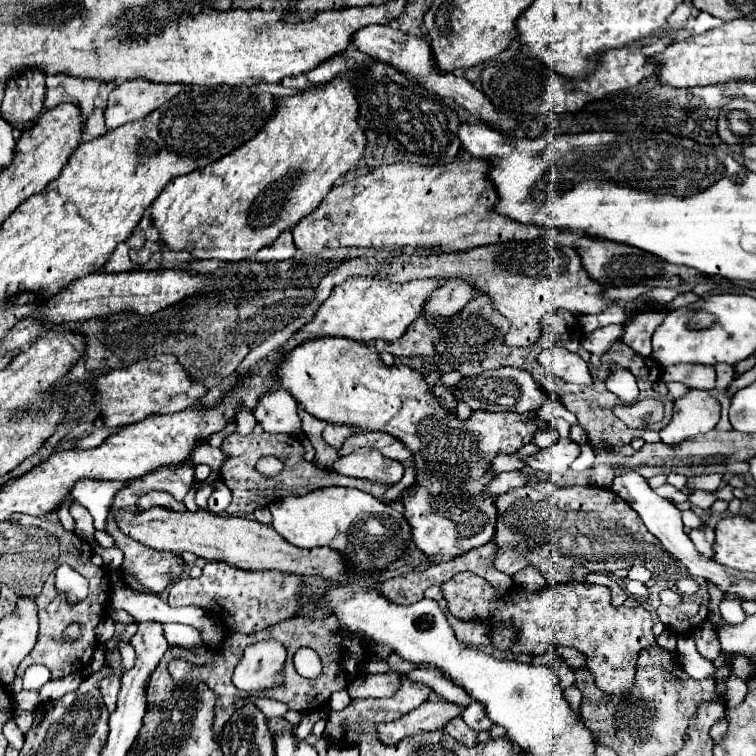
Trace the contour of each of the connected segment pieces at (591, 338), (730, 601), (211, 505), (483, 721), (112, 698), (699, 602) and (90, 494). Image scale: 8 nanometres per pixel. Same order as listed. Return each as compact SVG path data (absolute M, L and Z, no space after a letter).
M612 325L612 327L602 327L602 329L596 329L592 333L584 333L582 339L580 339L580 345L590 351L592 355L600 357L606 349L610 349L610 345L614 341L620 339L622 335L622 329L624 325Z
M726 595L726 597L722 599L722 603L720 603L720 613L722 613L722 617L724 617L730 625L742 623L742 621L746 619L746 615L744 615L744 611L742 611L742 607L740 607L740 599L738 599L736 595Z
M216 477L214 481L212 481L212 487L214 487L214 491L212 491L212 495L210 495L210 499L208 499L208 509L212 511L212 513L224 513L224 509L230 505L230 499L232 499L232 491L224 485L224 481L222 481L222 477Z
M472 701L472 703L466 707L466 711L462 713L462 719L464 719L466 725L472 727L474 731L490 731L492 725L494 725L494 723L488 719L488 715L486 715L484 705L478 703L478 701Z
M106 675L104 681L100 681L100 691L106 703L106 709L112 713L116 709L116 697L120 691L120 681L116 681L116 675Z
M702 587L702 591L698 591L696 595L682 599L682 605L678 607L664 607L664 613L658 613L658 617L668 629L676 629L674 633L692 631L696 625L700 625L708 617L706 587Z
M84 479L82 483L76 483L72 497L76 503L82 503L94 517L94 525L98 531L106 529L106 515L108 507L112 505L112 495L120 491L122 483L96 483L90 479Z

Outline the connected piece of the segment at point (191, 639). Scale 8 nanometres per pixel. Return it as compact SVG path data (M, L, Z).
M164 623L162 627L168 645L188 645L200 641L200 637L196 635L196 631L192 631L192 627L184 627L180 623Z

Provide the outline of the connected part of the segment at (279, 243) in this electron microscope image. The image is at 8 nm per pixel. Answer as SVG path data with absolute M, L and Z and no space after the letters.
M284 231L274 243L266 245L256 253L256 261L286 261L296 253L296 245L292 241L292 233Z

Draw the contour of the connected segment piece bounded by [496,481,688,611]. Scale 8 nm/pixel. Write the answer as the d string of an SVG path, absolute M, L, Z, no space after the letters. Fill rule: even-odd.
M540 481L498 495L496 507L496 543L500 545L496 569L508 575L516 575L524 567L532 565L542 571L548 585L558 585L570 581L574 565L584 565L592 573L614 573L616 569L630 569L634 563L642 563L652 573L646 587L648 603L656 611L662 607L658 593L674 589L676 581L688 575L686 567L672 559L654 535L648 533L636 511L632 511L632 507L610 489L588 485L558 487L550 481ZM640 539L646 541L636 543Z

